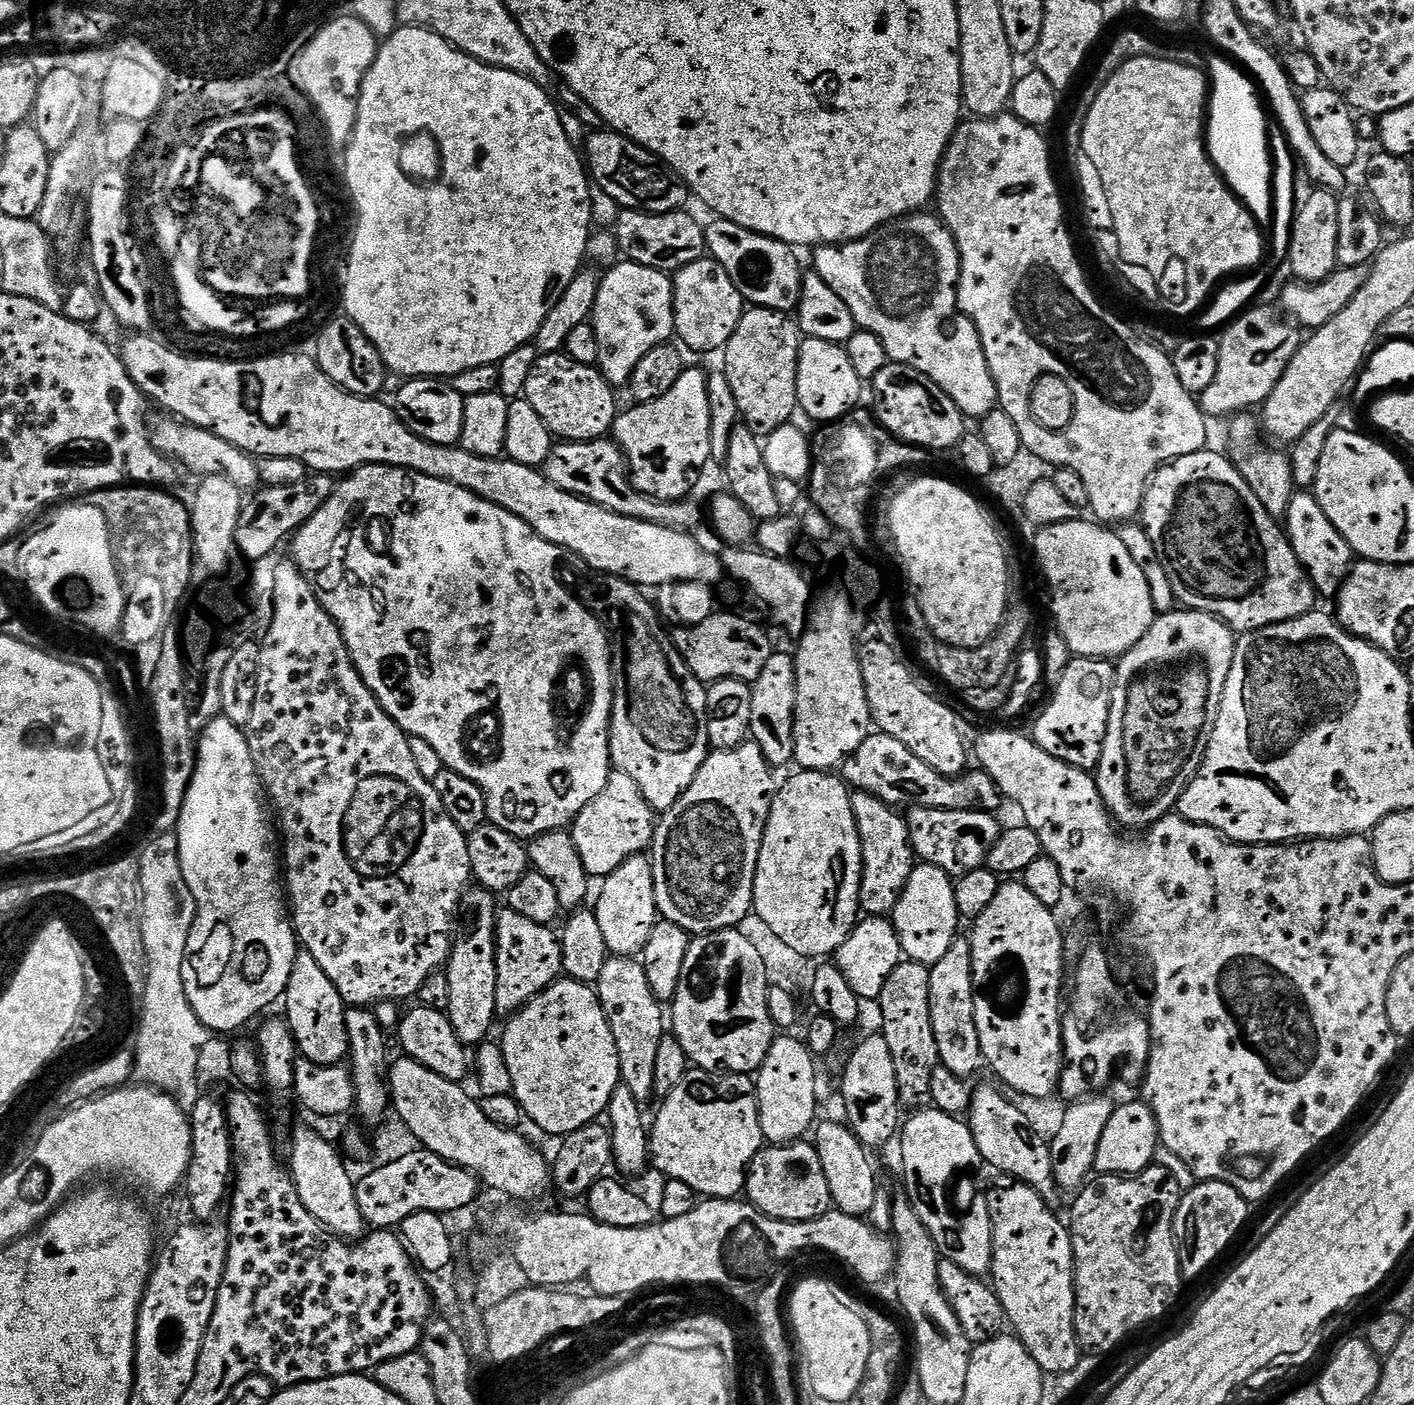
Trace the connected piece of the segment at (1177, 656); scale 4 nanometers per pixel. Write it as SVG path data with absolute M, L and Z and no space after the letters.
M1173 610L1157 615L1156 620L1150 626L1150 630L1146 630L1144 637L1129 652L1119 657L1118 663L1115 665L1116 682L1112 685L1112 705L1108 715L1108 729L1106 730L1104 747L1100 749L1100 762L1094 769L1094 775L1105 808L1113 817L1120 816L1121 822L1126 827L1147 830L1153 824L1157 824L1162 817L1169 815L1179 805L1180 796L1188 789L1189 782L1196 777L1196 772L1200 768L1208 749L1212 727L1222 702L1226 678L1230 674L1230 666L1234 662L1237 639L1237 633L1233 632L1223 620L1219 620L1216 616L1191 610Z

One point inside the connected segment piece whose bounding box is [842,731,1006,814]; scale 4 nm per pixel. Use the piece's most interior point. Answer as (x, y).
(882, 767)

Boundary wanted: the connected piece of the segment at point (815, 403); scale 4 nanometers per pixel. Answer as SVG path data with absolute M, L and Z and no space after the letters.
M813 336L801 339L800 357L798 358L798 378L796 379L796 403L801 413L805 412L812 420L828 420L827 422L840 422L844 416L860 400L862 381L854 370L854 365L848 357L848 349L843 344L826 342L822 338Z

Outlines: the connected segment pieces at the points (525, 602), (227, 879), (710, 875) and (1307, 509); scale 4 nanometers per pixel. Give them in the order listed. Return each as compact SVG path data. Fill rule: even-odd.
M363 464L360 468L355 468L354 471L347 473L337 483L336 489L333 490L326 502L326 506L322 506L322 510L318 510L318 514L314 514L314 518L310 518L310 522L306 522L300 527L299 532L291 537L291 544L293 556L291 556L291 559L296 567L307 577L308 583L311 584L313 590L316 591L316 596L319 598L321 606L326 610L326 614L330 614L334 618L334 622L340 627L340 633L344 639L344 644L348 647L348 653L351 654L352 660L360 672L360 676L366 682L366 686L376 695L376 701L388 711L388 717L404 733L408 736L421 736L423 740L430 742L430 746L434 746L434 750L438 750L438 758L442 758L446 768L454 770L466 778L470 778L470 782L478 785L482 790L482 794L486 797L488 820L494 826L506 830L506 834L516 836L518 839L527 842L535 836L541 836L547 832L559 832L567 829L572 821L575 820L577 814L587 804L594 802L594 798L598 798L598 794L602 794L602 790L608 781L608 773L612 768L612 755L608 752L608 728L612 725L612 657L610 655L610 636L607 631L604 633L603 626L596 621L599 620L597 615L589 612L587 607L577 597L577 601L572 597L565 583L565 564L578 564L580 560L578 556L564 551L558 545L550 543L549 540L543 540L529 524L522 522L522 518L510 514L504 508L499 508L497 504L491 504L482 498L478 498L473 492L466 490L462 486L454 486L445 480L430 478L421 472L411 472L409 468L391 468L385 464Z
M222 714L217 716L205 726L204 731L198 736L198 751L196 754L196 773L186 790L186 802L180 811L180 817L176 823L174 833L177 838L178 855L180 856L182 876L190 894L196 903L196 917L193 928L190 930L189 941L186 942L185 960L182 962L182 983L185 986L186 998L196 1016L206 1022L213 1033L236 1032L247 1020L252 1020L263 1008L268 1008L272 1003L283 997L288 988L290 974L296 965L296 954L298 941L296 930L290 919L290 908L286 903L286 892L282 887L282 864L278 859L278 844L272 841L272 828L268 825L268 812L266 807L266 796L262 791L260 776L254 766L254 758L250 754L250 746L245 729L234 726Z
M745 742L731 748L725 752L709 751L706 762L698 770L694 782L670 806L670 810L659 817L656 834L652 837L652 847L650 849L650 859L652 861L652 873L654 874L654 894L656 895L656 911L663 919L674 922L674 926L682 926L690 934L703 934L706 932L720 932L724 928L736 928L747 918L748 912L753 911L752 891L754 890L754 878L756 877L756 867L758 866L758 854L762 850L762 838L766 830L766 822L770 818L772 809L772 797L778 787L778 780L775 780L774 769L766 762L762 750L754 742Z
M1300 490L1293 495L1286 517L1286 535L1313 588L1321 597L1335 597L1352 570L1354 553L1350 542L1346 542L1342 534L1338 534L1338 526L1334 526L1334 522L1326 518L1326 510L1318 506L1311 491Z

